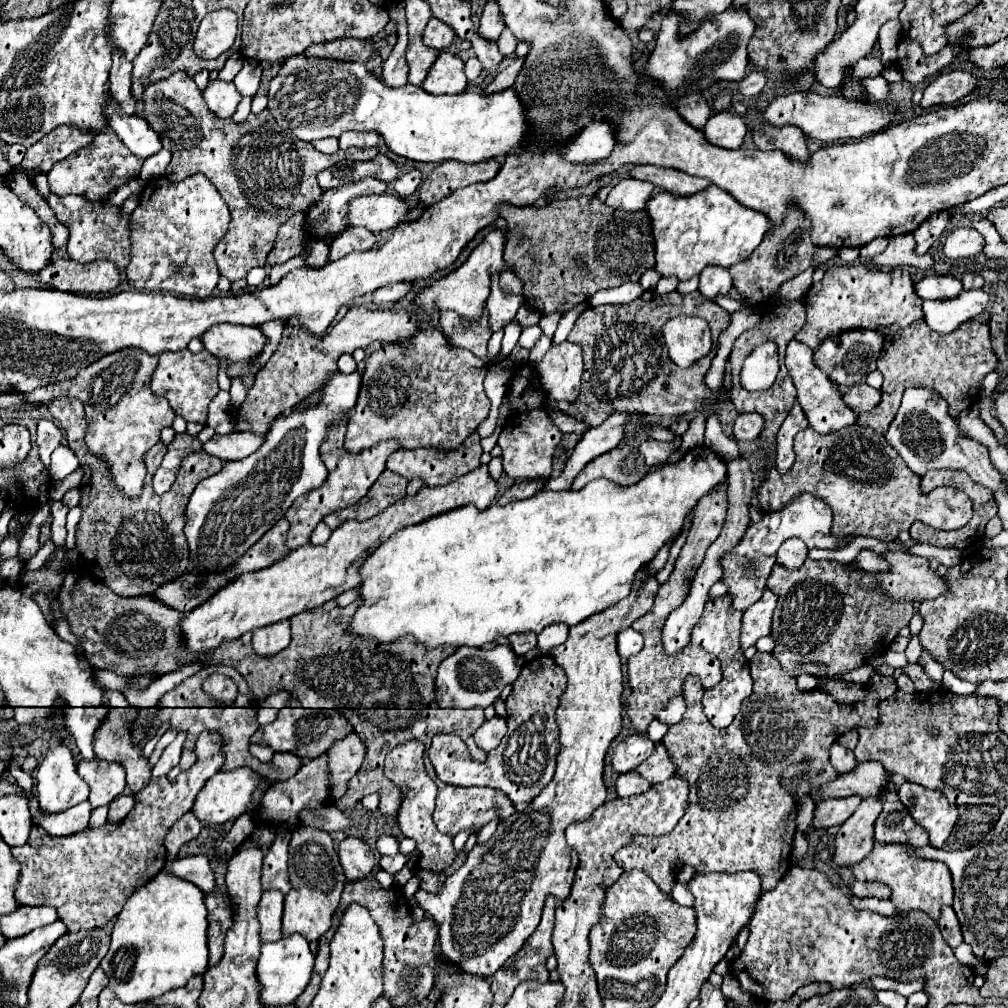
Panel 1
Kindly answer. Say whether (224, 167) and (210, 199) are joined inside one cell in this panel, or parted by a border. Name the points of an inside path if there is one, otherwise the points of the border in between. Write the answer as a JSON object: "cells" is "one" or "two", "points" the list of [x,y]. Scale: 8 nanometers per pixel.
{"cells":"two","points":[[191,176],[200,173],[212,181],[212,184],[218,189],[220,196],[226,201],[231,218]]}

